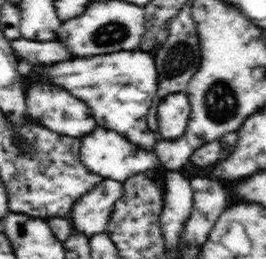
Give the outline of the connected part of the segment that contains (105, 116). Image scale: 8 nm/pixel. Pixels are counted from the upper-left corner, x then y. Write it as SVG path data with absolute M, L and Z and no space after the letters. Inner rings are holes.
M144 50L118 51L104 55L78 57L54 63L54 75L74 91L74 97L88 103L97 125L126 135L126 139L144 151L153 151L160 136L149 127L150 107L158 91L158 70L153 53Z

